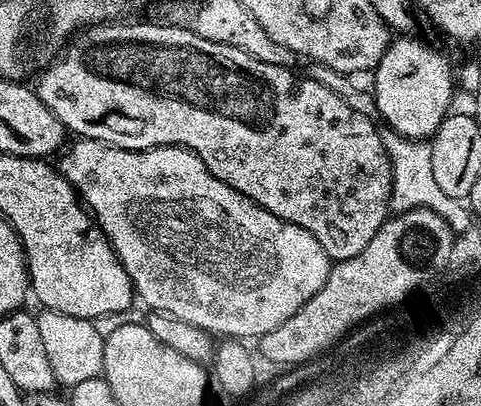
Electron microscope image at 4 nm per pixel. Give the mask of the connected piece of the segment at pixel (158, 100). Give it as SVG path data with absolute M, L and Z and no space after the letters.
M112 21L109 23L96 23L94 27L84 27L68 42L65 50L56 58L50 67L42 68L34 80L33 89L45 105L61 121L61 125L72 136L85 139L96 139L107 143L111 147L120 147L130 151L148 151L154 147L187 147L225 185L237 189L245 197L249 197L258 207L313 233L325 249L327 258L332 261L357 257L369 241L373 241L373 233L381 229L381 225L389 217L391 208L391 176L390 158L387 156L385 145L379 136L380 128L372 120L351 109L348 104L337 97L333 90L327 89L325 85L306 77L298 77L294 70L278 67L277 65L265 65L265 61L257 61L257 57L249 57L241 49L233 49L229 45L217 45L208 39L197 37L184 27L172 27L162 21L156 23L131 23L135 21Z

